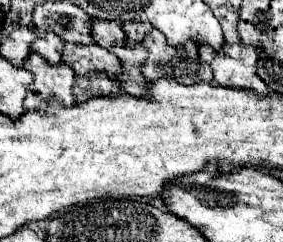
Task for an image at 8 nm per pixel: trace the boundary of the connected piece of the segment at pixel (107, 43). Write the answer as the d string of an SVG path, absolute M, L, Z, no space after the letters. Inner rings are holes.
M92 17L92 31L94 31L94 43L98 43L104 49L112 49L114 45L126 43L124 31L116 21L104 21Z

